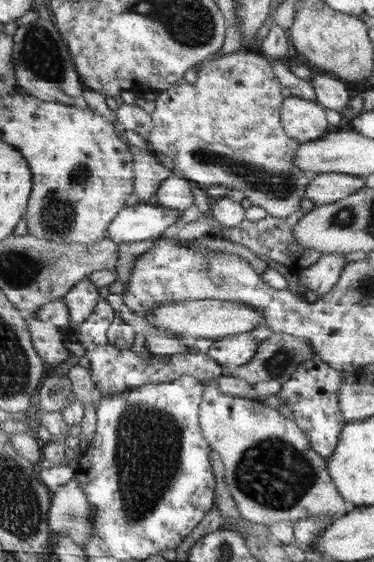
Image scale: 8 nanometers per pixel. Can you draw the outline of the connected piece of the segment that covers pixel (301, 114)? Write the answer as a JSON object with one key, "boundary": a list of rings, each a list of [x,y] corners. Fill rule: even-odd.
{"boundary":[[[289,96],[280,109],[285,131],[300,143],[325,138],[329,131],[327,109],[317,99]]]}

